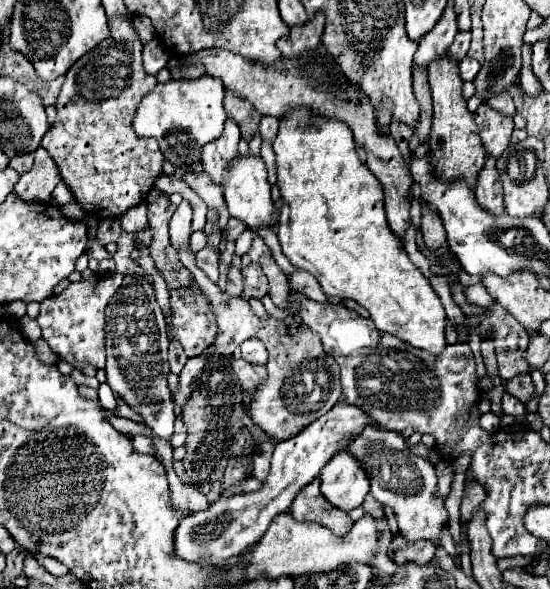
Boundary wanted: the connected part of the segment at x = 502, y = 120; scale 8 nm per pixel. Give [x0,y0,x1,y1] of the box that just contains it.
[475,104,513,158]

